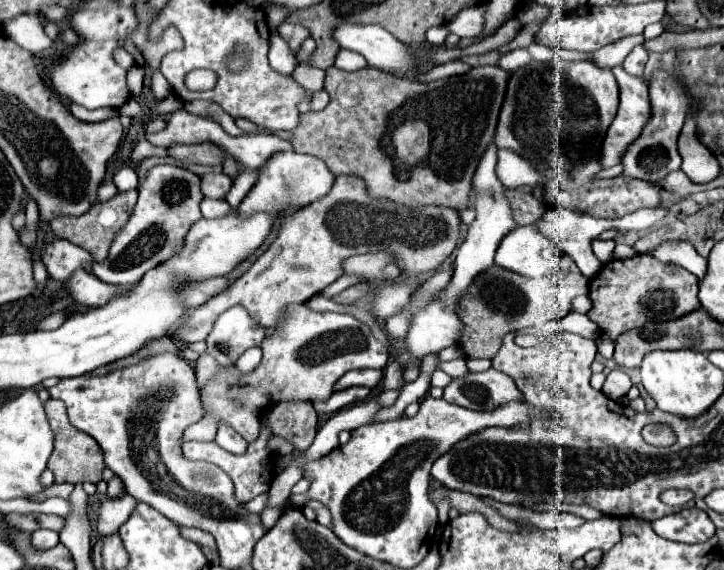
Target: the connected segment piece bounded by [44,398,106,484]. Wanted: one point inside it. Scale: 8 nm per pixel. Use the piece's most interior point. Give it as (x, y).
(76, 458)

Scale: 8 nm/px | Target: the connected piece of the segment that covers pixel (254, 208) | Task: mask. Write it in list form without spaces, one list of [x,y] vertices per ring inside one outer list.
[[[278,152],[260,168],[256,186],[248,192],[248,196],[244,198],[244,202],[238,208],[240,216],[248,218],[256,212],[268,212],[268,214],[276,216],[290,206],[298,206],[298,208],[308,206],[330,192],[334,178],[336,176],[316,156],[296,154],[296,152]]]

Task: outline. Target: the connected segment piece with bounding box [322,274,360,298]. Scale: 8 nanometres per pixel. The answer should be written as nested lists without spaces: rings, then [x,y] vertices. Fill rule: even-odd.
[[[342,276],[342,278],[338,278],[332,286],[328,286],[328,290],[324,290],[322,294],[326,296],[326,298],[334,298],[336,294],[340,294],[342,290],[346,290],[346,288],[350,288],[350,286],[354,286],[354,284],[358,284],[360,282],[360,278],[358,276]]]

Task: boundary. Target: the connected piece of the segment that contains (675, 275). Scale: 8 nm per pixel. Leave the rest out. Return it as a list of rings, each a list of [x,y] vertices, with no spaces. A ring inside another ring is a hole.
[[[650,254],[606,262],[600,274],[590,280],[590,298],[594,308],[588,318],[594,320],[602,332],[610,334],[612,340],[616,340],[624,330],[642,326],[646,320],[680,318],[680,314],[700,308],[698,278],[682,266],[660,262]]]

